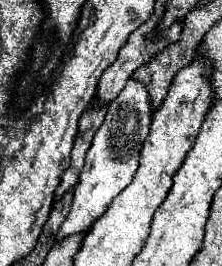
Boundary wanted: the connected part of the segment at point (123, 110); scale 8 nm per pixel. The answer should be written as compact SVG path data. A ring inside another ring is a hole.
M129 80L127 86L121 90L121 94L107 106L105 122L97 130L93 144L87 152L85 166L79 174L79 184L73 190L73 204L69 216L65 218L65 222L57 232L57 240L73 234L87 234L93 222L101 218L103 212L109 208L113 198L131 182L139 166L139 152L149 134L149 126L151 126L149 94L145 86L141 86L135 80Z

